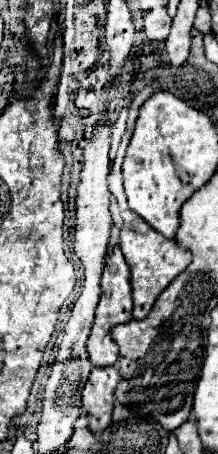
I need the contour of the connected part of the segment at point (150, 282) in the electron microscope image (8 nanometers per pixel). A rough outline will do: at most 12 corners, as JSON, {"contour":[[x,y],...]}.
{"contour":[[123,212],[133,318],[191,262],[189,248]]}

